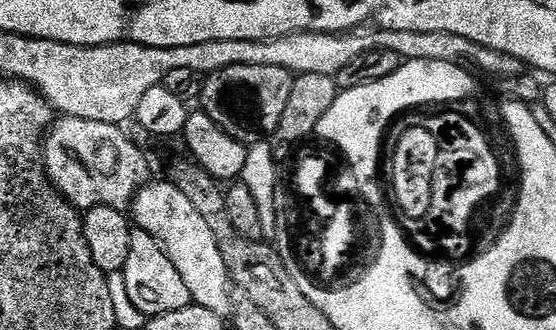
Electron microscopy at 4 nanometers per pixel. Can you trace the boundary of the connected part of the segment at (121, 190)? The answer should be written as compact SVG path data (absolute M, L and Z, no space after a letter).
M60 116L44 135L44 173L56 191L81 212L105 206L115 210L131 207L141 186L149 181L148 158L123 134L123 129L98 120Z

